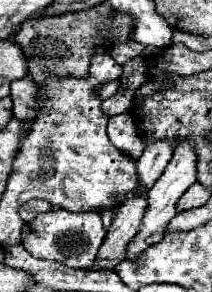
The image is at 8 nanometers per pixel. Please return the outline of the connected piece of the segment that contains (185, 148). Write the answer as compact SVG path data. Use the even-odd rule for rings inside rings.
M180 140L178 146L174 148L174 154L166 166L166 170L162 172L162 176L156 180L156 184L150 188L148 192L148 210L144 214L144 222L138 230L138 234L132 238L132 242L128 244L128 252L126 252L126 258L130 260L136 260L148 246L156 244L162 240L162 234L166 230L166 224L176 216L176 202L178 198L196 182L196 148L192 144L192 140Z

